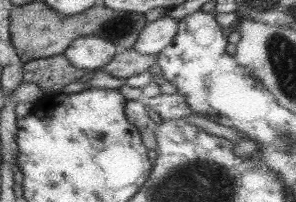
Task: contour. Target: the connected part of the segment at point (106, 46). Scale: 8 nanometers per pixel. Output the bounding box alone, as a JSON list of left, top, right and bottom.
[63,35,116,71]

